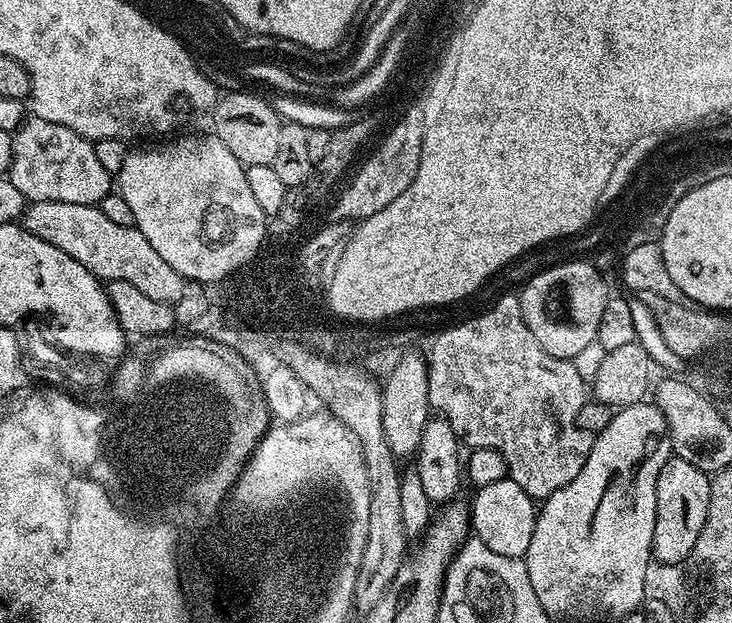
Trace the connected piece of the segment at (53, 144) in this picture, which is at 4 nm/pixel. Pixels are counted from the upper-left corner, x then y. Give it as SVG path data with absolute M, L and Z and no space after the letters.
M32 116L25 119L24 123L16 129L12 137L12 161L8 167L8 175L6 177L10 182L14 182L14 187L24 196L28 202L74 202L75 204L95 204L99 205L102 198L106 198L109 192L114 188L113 173L107 172L98 162L98 158L94 154L93 141L82 138L82 134L74 134L74 130L68 129L66 126L58 126L58 122L46 122L42 118Z

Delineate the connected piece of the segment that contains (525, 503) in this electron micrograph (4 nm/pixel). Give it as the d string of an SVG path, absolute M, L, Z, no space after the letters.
M510 476L477 489L473 495L475 496L470 502L469 517L475 537L482 541L484 546L489 547L494 554L523 559L529 550L538 511L532 496L526 494Z

